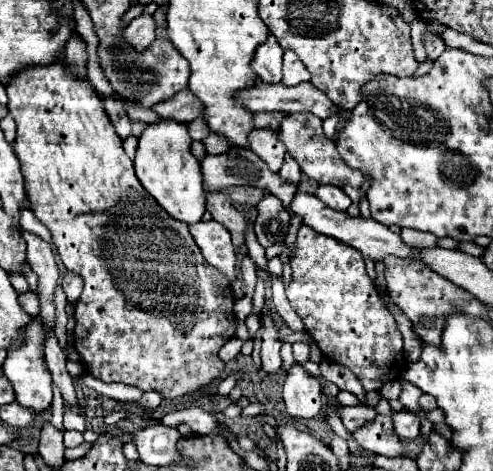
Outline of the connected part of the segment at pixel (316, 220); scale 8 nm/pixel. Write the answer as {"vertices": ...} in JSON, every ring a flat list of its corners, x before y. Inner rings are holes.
{"vertices":[[298,191,294,195,294,201,290,203,290,211,296,213,298,217,302,217,302,221,306,225,310,225,314,231,324,233,328,237,334,237,354,249,358,249,364,257,370,257,372,261,380,261,388,255,396,255,396,257,406,257,410,255,410,249,406,249,406,245,402,243,400,235,394,235,386,225,374,221,374,219,362,219,362,217,350,217,348,213,342,211,334,211,330,207,326,207,322,201,318,201,316,195,312,193,302,193]]}

